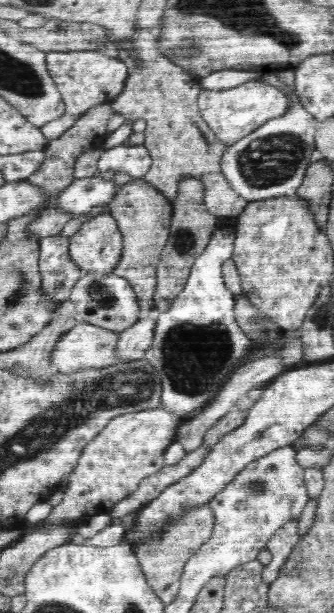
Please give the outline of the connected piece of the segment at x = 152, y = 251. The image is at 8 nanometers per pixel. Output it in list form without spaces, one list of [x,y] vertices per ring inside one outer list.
[[[131,178],[121,186],[106,210],[115,218],[123,240],[122,254],[114,267],[114,274],[131,284],[141,310],[153,309],[155,285],[159,285],[157,265],[170,233],[171,202],[143,178]]]

